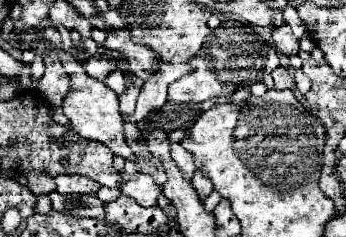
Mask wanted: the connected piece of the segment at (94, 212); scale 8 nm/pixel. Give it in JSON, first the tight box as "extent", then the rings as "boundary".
{"extent":[48,192,106,218],"boundary":[[[58,192],[48,194],[52,200],[52,208],[58,212],[68,212],[80,218],[102,218],[106,214],[104,202],[98,196],[62,196]]]}

